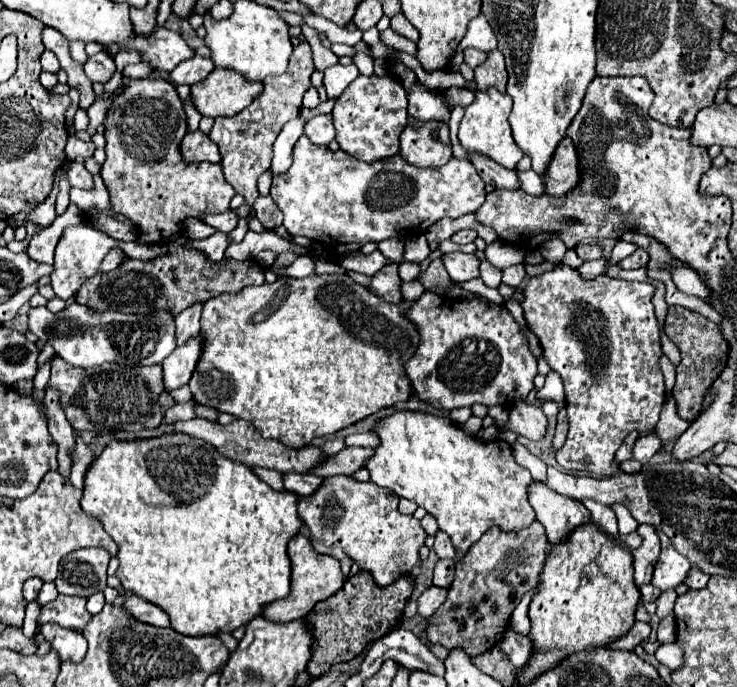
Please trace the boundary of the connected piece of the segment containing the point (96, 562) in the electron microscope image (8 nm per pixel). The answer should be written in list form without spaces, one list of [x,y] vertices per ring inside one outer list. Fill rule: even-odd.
[[[83,548],[67,554],[59,564],[59,576],[55,578],[61,594],[91,596],[107,586],[107,562],[109,552],[103,548]]]

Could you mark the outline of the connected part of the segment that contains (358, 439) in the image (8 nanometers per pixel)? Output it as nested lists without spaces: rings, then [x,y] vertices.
[[[363,432],[363,434],[353,434],[345,438],[345,446],[365,446],[365,448],[375,448],[379,444],[379,438],[373,432]]]

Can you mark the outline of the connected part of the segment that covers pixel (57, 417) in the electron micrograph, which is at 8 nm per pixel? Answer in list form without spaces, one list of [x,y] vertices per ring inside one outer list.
[[[47,390],[45,394],[45,406],[49,412],[49,432],[59,448],[59,472],[65,480],[69,480],[69,472],[73,468],[71,450],[75,450],[75,432],[71,424],[67,422],[65,414],[59,410],[59,398],[57,390]]]

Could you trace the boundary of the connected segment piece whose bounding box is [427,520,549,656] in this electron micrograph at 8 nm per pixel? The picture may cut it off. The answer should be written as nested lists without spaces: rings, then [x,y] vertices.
[[[539,520],[519,532],[499,532],[499,528],[491,528],[491,532],[481,536],[457,562],[447,600],[427,620],[427,638],[445,648],[461,646],[469,656],[479,656],[495,648],[499,634],[509,624],[511,612],[523,594],[537,584],[547,548],[547,534]]]

